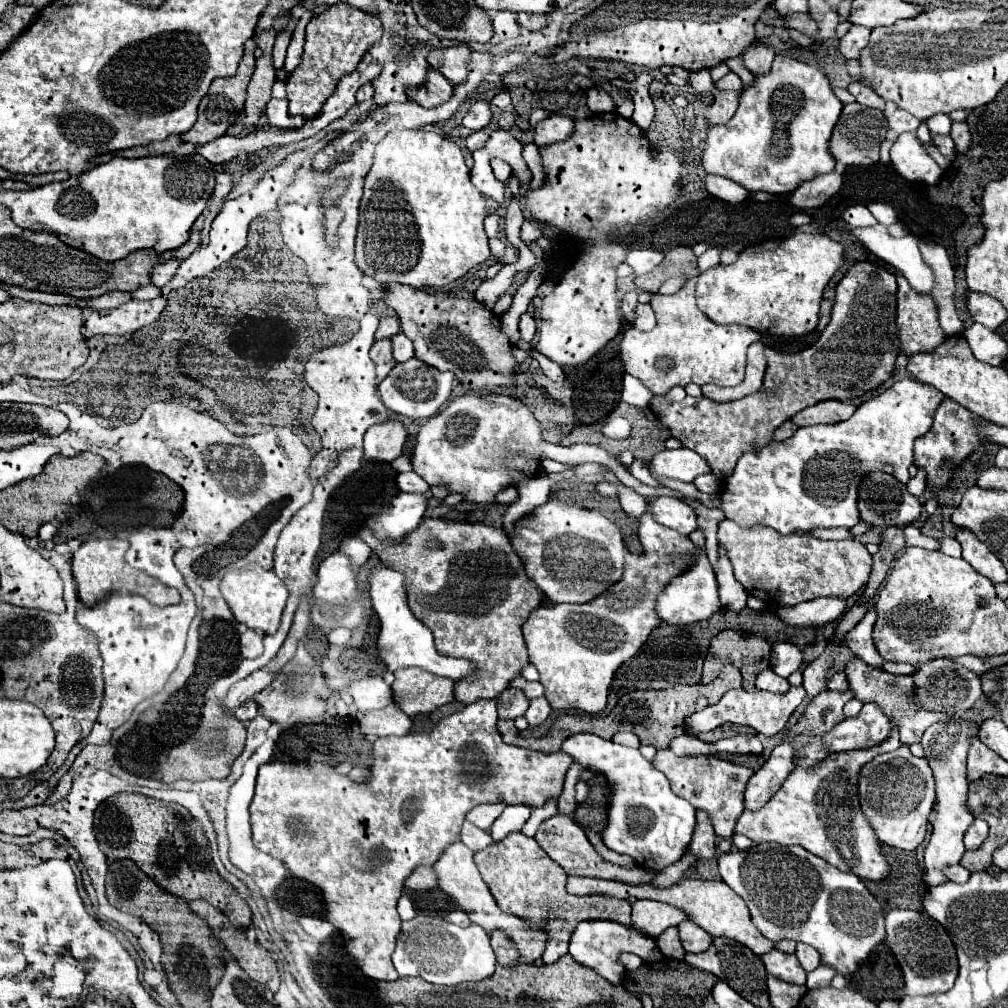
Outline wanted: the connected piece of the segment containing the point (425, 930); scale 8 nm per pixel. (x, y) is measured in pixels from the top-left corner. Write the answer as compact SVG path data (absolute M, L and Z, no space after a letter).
M416 915L414 919L402 923L392 961L400 977L420 977L428 983L440 985L482 981L492 977L496 967L496 955L490 947L490 937L478 925L458 929L442 917L430 915Z

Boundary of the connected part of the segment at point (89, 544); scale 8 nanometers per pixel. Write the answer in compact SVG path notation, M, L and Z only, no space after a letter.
M90 539L90 541L84 541L80 545L80 549L72 555L72 573L74 573L76 585L78 585L78 597L86 607L94 605L96 601L100 601L100 597L104 597L110 591L136 593L160 607L174 605L180 601L180 593L176 589L166 587L164 583L156 581L154 577L146 575L144 571L132 569L124 561L124 553L126 553L126 541L122 541L122 539Z

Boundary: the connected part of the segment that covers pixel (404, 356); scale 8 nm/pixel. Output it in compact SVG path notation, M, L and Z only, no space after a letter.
M396 333L392 337L392 353L394 353L394 359L396 361L408 361L414 357L414 347L412 347L412 341L404 335L404 333Z

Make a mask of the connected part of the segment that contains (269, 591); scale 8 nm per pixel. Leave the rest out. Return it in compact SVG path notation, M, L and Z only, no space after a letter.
M252 563L238 571L226 573L220 583L220 591L238 623L246 625L248 629L260 629L262 633L270 633L270 635L278 631L280 615L282 615L282 609L288 599L288 589L286 589L284 581L280 581L280 577L276 577L276 573L266 571L260 565Z

